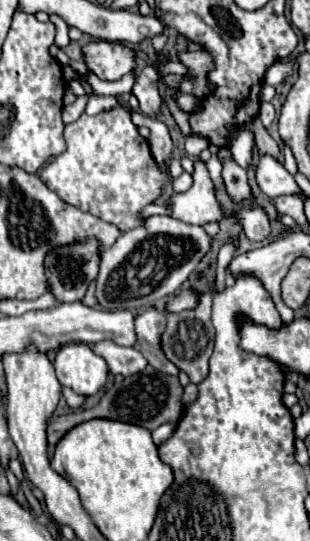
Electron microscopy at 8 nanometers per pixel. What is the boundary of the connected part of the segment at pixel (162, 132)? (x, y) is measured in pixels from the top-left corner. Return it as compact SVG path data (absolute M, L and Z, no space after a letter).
M132 112L132 121L136 126L147 126L152 132L152 141L148 142L155 162L168 164L173 143L166 125L157 118L147 117L140 112Z

